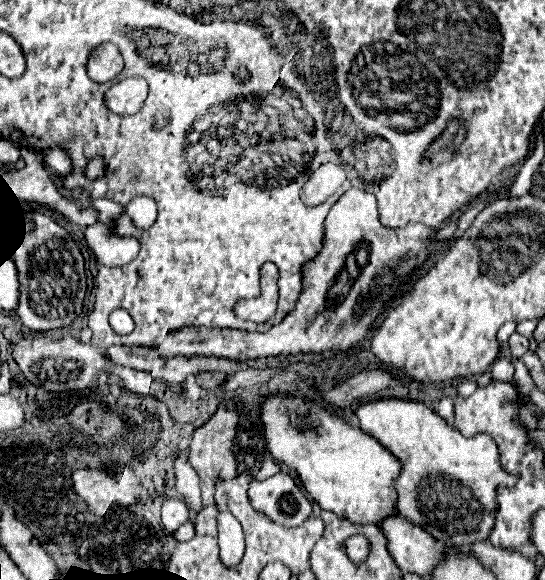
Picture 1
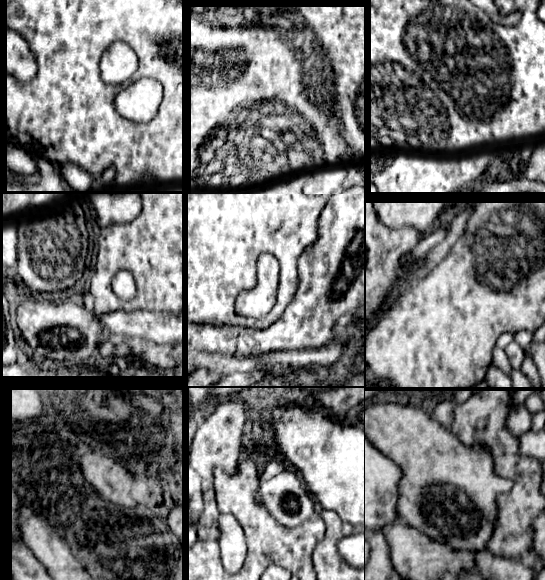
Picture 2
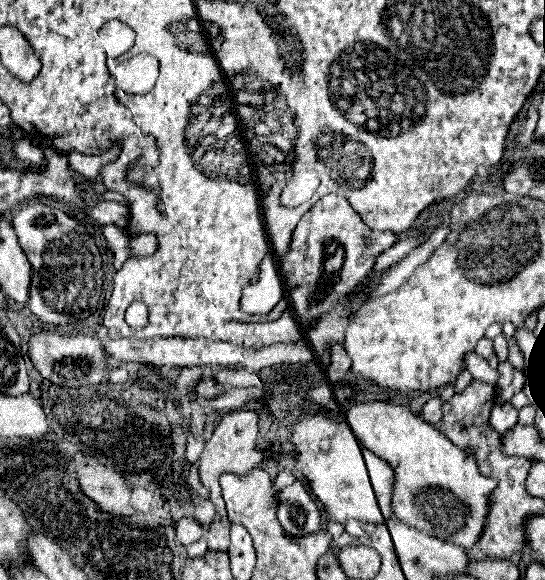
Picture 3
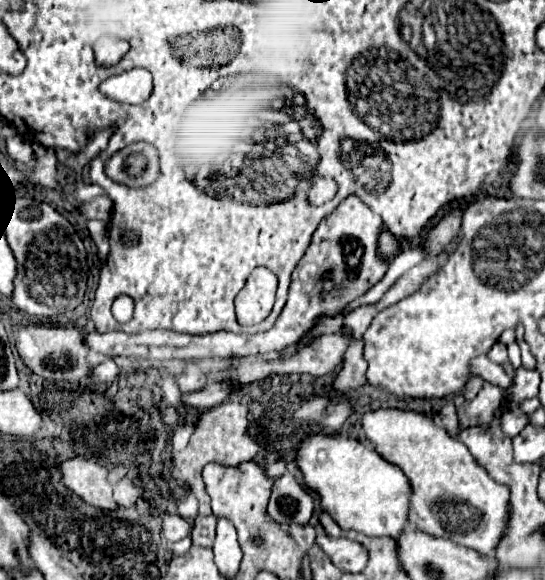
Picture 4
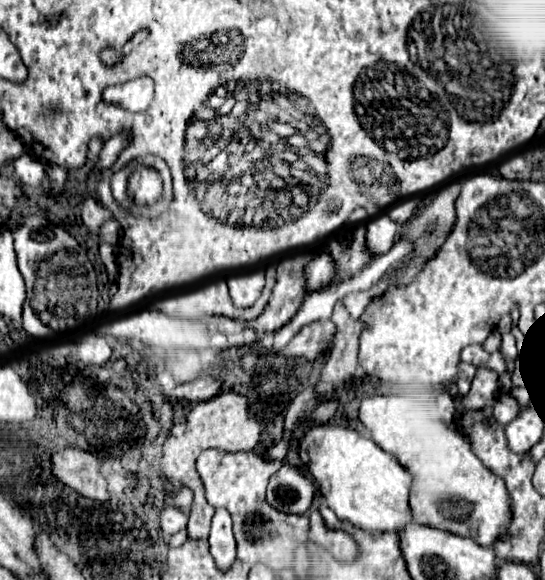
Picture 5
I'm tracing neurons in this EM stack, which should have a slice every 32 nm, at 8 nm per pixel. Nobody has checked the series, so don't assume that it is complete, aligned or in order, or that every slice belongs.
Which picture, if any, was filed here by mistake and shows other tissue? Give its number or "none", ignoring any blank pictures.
none

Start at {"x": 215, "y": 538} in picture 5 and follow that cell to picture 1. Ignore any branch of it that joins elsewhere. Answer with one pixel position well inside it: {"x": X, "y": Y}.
{"x": 232, "y": 545}

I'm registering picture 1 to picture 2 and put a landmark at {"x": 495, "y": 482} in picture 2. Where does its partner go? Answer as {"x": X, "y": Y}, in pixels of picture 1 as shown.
{"x": 499, "y": 477}

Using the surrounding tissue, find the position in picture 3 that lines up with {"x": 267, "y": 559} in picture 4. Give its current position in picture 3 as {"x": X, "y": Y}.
{"x": 279, "y": 565}

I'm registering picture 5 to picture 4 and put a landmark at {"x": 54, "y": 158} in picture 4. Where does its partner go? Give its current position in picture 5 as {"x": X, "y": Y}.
{"x": 62, "y": 176}

